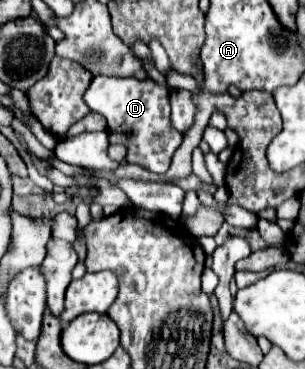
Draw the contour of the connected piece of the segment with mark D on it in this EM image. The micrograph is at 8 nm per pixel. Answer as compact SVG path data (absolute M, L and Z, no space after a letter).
M96 76L84 94L90 110L100 112L108 120L110 144L126 146L126 162L138 164L150 172L166 172L170 168L172 154L182 142L182 134L170 124L170 102L168 88L148 80Z

